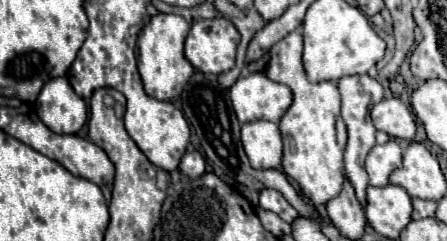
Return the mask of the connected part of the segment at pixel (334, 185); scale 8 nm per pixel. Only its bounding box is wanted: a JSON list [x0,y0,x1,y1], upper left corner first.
[264,30,346,206]

